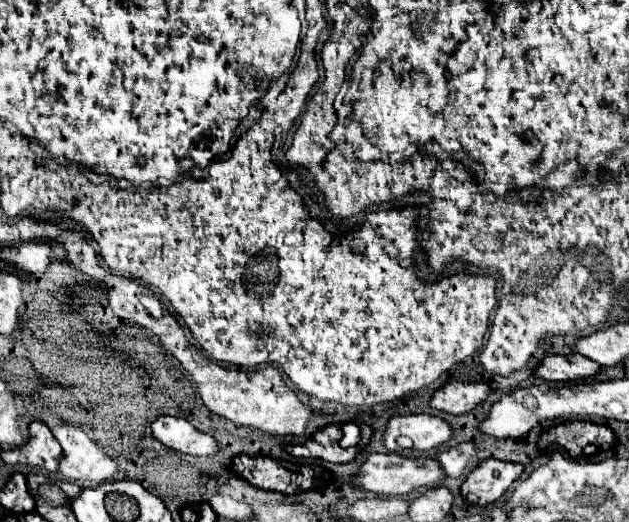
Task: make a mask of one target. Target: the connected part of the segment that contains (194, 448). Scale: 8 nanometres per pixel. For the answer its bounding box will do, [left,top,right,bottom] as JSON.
[151,416,217,456]

